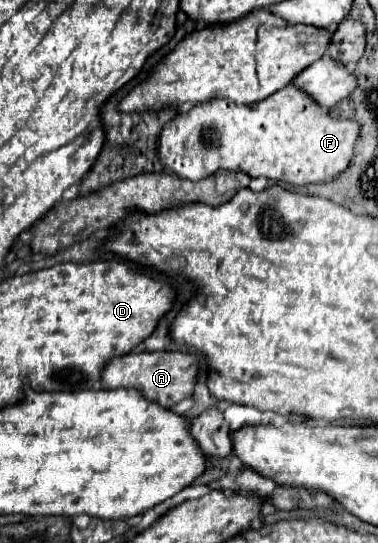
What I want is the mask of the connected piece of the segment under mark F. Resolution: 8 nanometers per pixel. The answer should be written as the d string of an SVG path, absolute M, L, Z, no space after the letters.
M325 55L309 65L293 85L247 107L239 107L231 99L209 99L179 113L161 131L161 163L175 175L191 181L211 177L219 169L283 181L293 187L339 177L349 167L361 131L355 119L333 117L327 109L351 95L357 87L357 77L349 67Z

